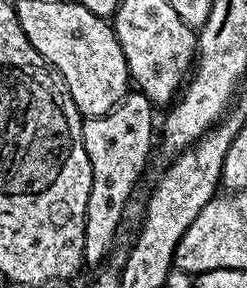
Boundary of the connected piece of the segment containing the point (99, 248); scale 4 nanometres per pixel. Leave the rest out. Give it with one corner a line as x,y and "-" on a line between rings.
127,92
119,104
108,114
83,119
82,137
88,162
92,162
92,190
88,194
88,210
84,222
85,263
98,266
114,248
122,219
126,216
126,203
150,160
150,143
156,140
156,105
142,92

